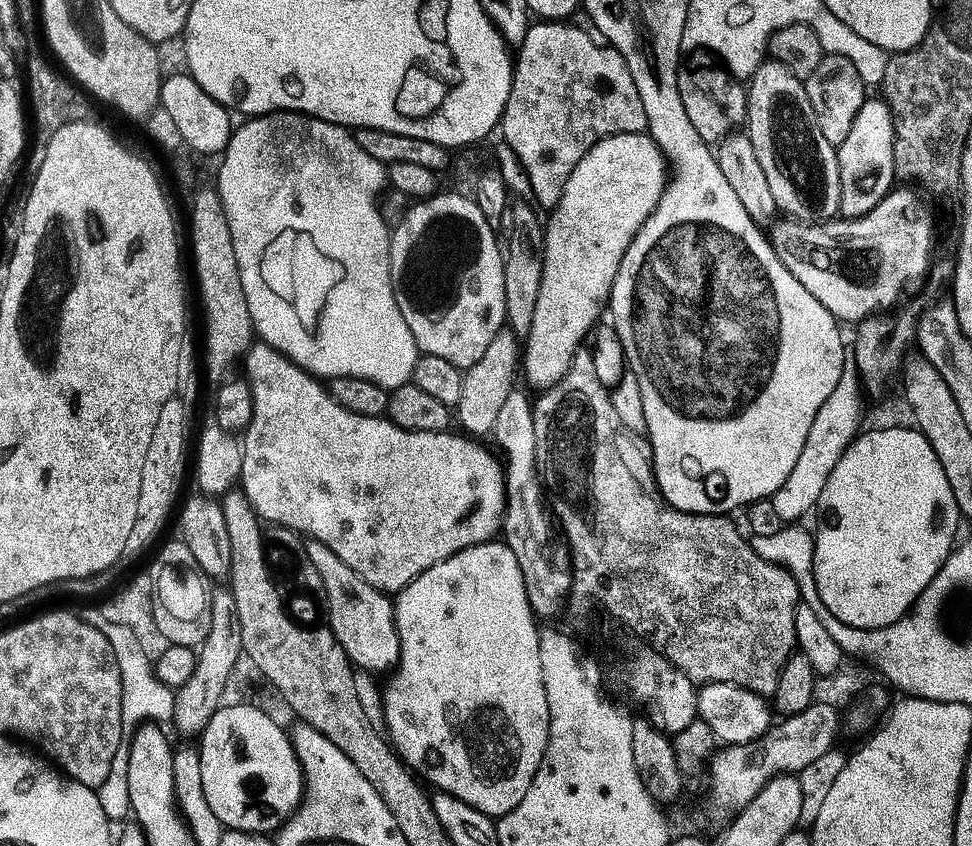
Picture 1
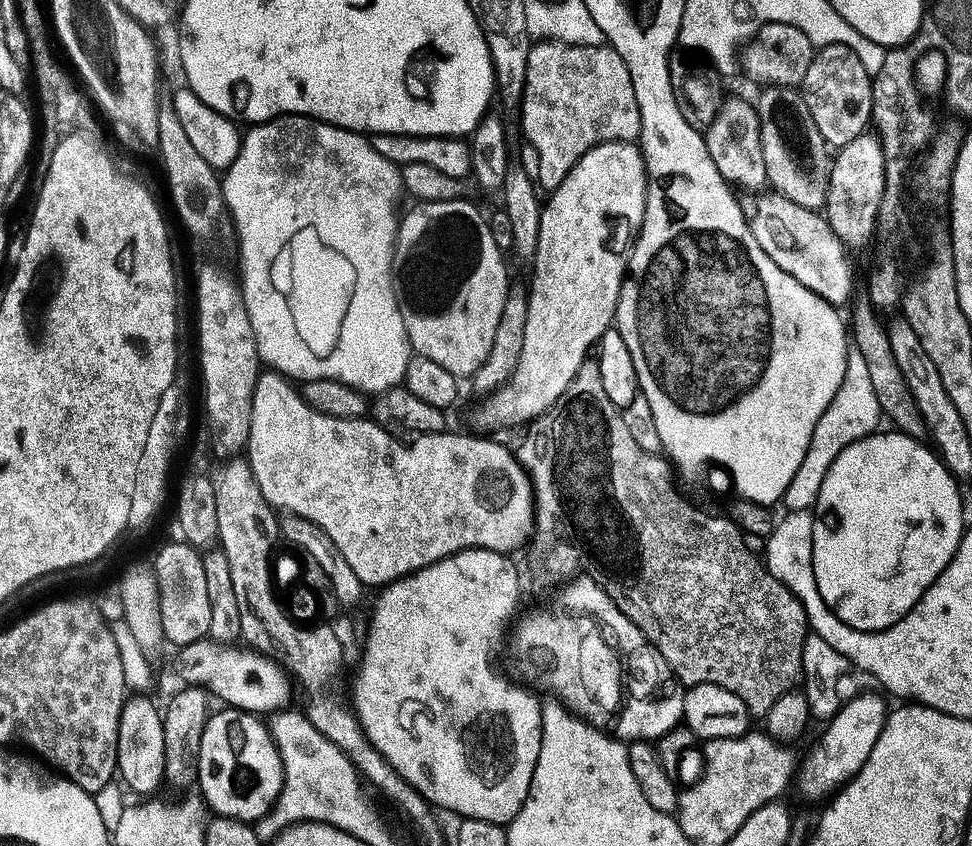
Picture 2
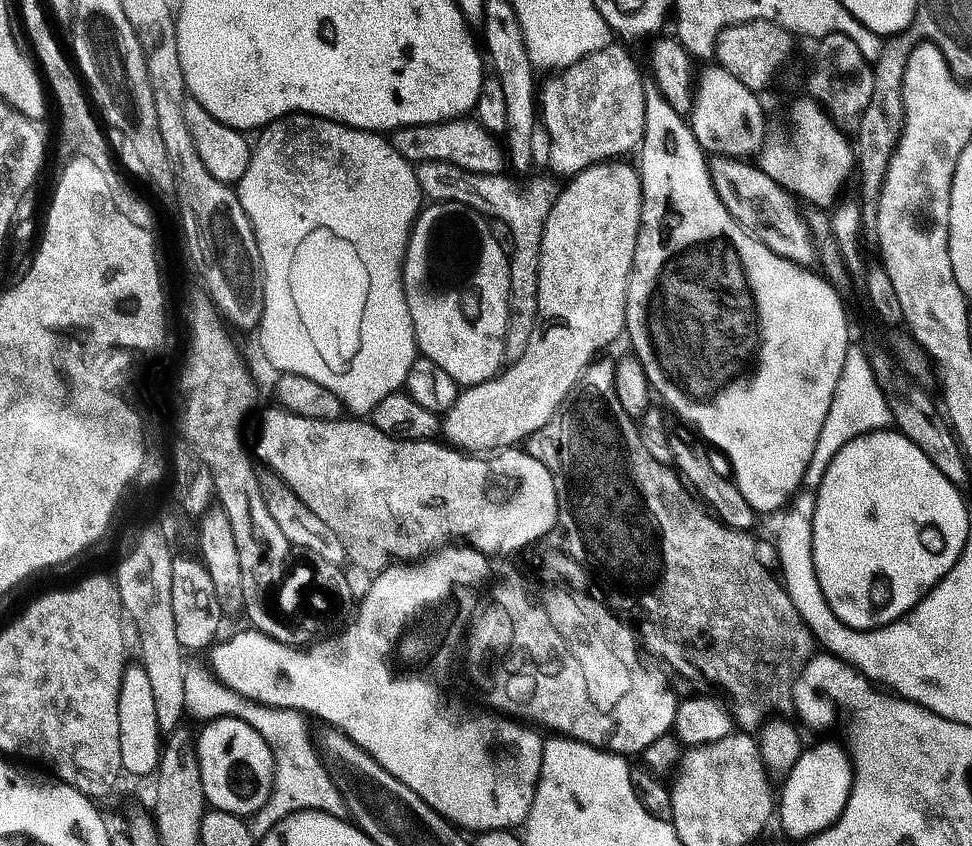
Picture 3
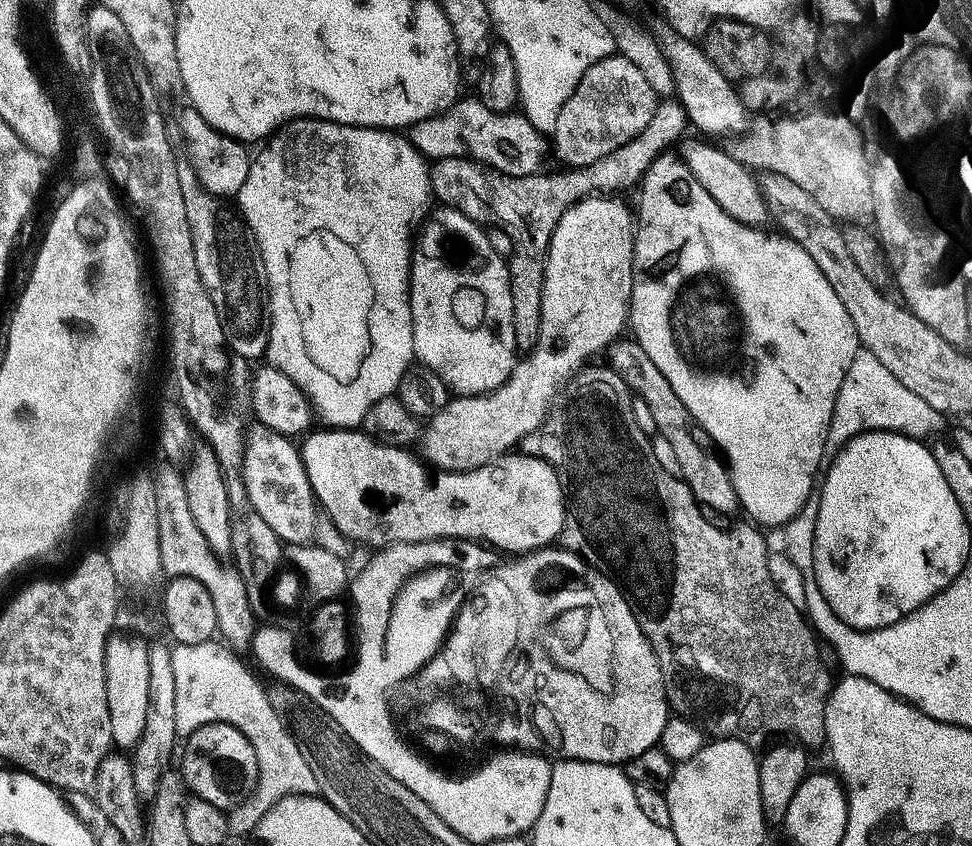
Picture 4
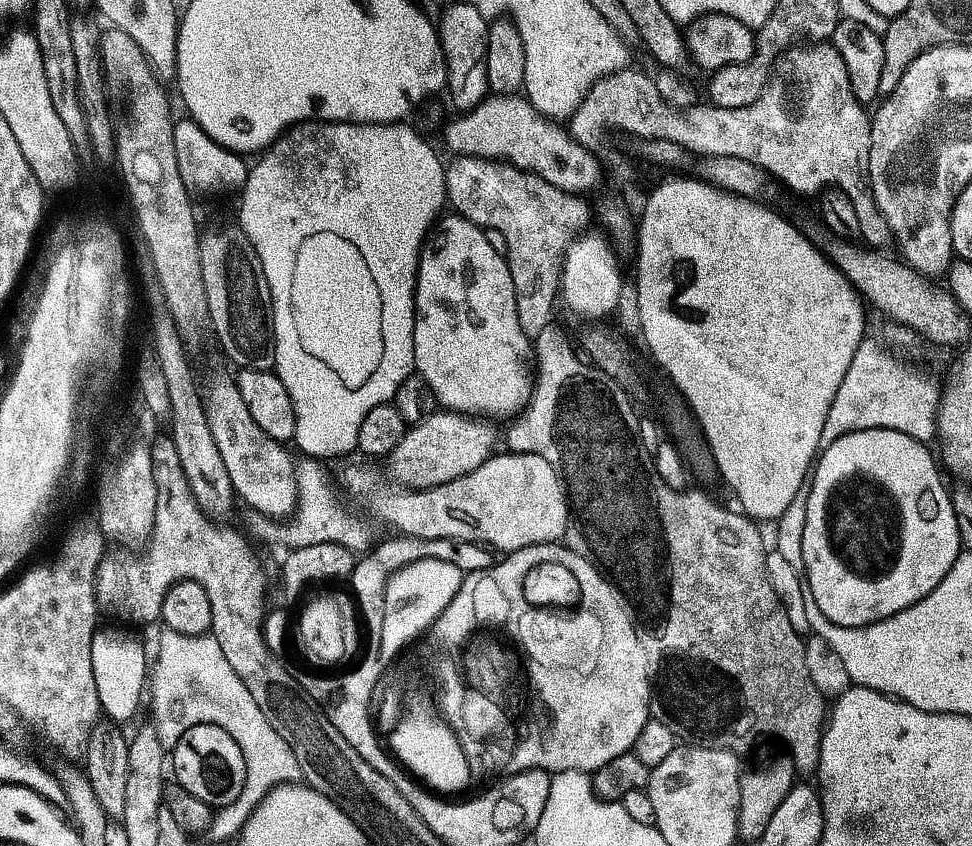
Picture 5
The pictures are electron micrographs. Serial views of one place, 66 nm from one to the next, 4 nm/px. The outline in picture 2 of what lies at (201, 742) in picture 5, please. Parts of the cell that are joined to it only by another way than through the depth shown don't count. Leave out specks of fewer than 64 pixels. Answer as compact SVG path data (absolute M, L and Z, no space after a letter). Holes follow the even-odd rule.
M235 710L218 711L211 717L202 738L199 760L198 792L205 804L217 817L241 820L243 824L255 825L266 818L275 808L284 789L284 763L278 746L272 740L269 725L259 715Z

